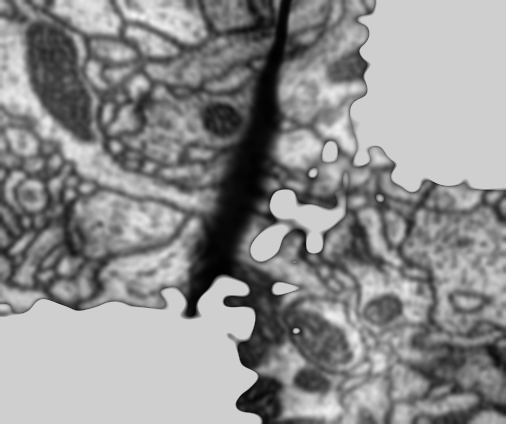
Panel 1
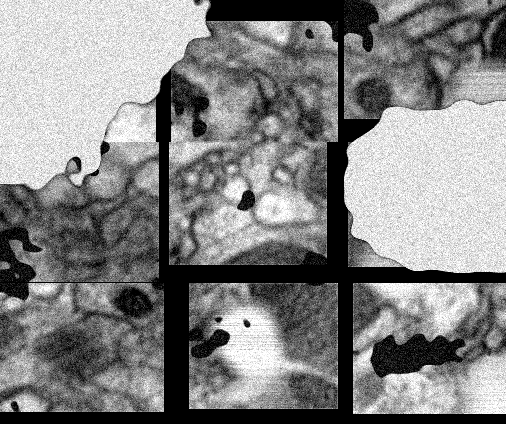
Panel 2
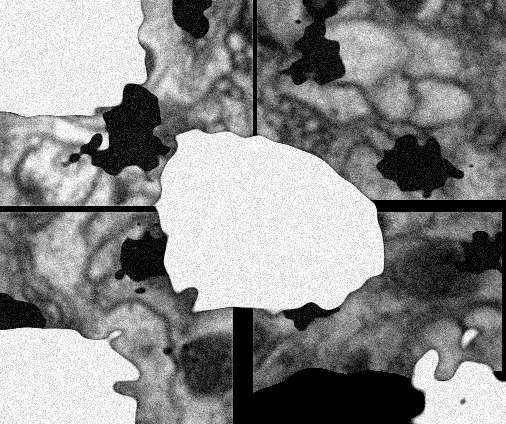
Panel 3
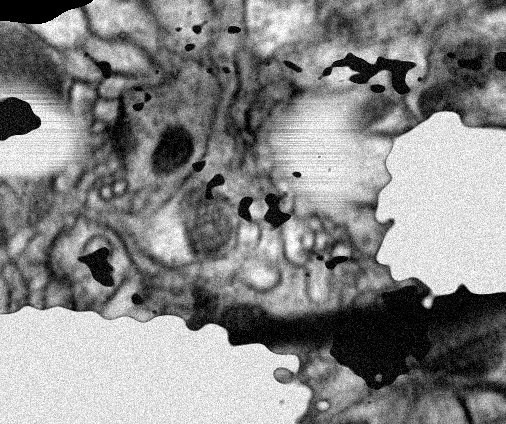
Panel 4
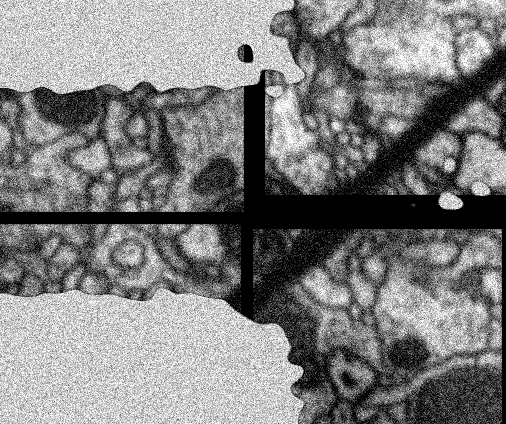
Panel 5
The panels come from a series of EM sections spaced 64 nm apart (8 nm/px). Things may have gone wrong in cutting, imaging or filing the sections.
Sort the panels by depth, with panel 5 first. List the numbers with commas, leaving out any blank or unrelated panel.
5, 4, 3, 2, 1

